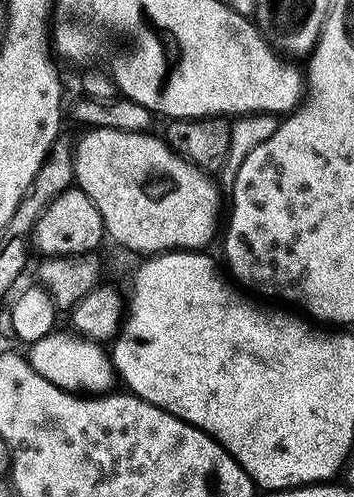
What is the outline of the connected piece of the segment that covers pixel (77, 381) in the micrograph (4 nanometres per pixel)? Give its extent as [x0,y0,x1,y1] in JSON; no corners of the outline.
[26,330,114,397]

